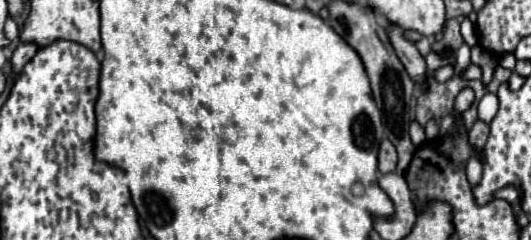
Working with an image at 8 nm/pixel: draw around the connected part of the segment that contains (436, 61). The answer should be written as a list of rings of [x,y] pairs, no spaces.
[[[431,52],[431,54],[425,58],[425,62],[427,62],[427,68],[429,68],[429,70],[437,70],[437,68],[441,68],[443,64],[453,64],[453,62],[455,62],[455,56],[453,56],[453,54],[449,54],[449,56],[437,56],[435,52]]]

